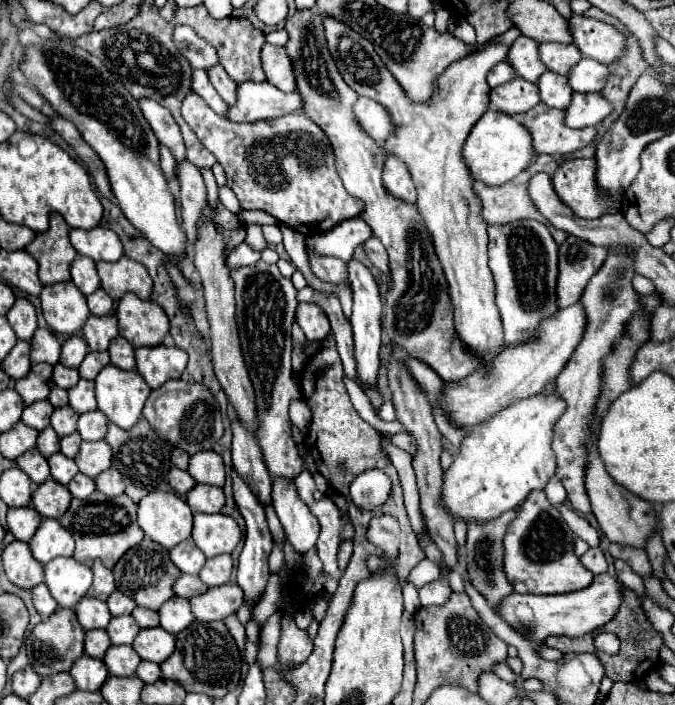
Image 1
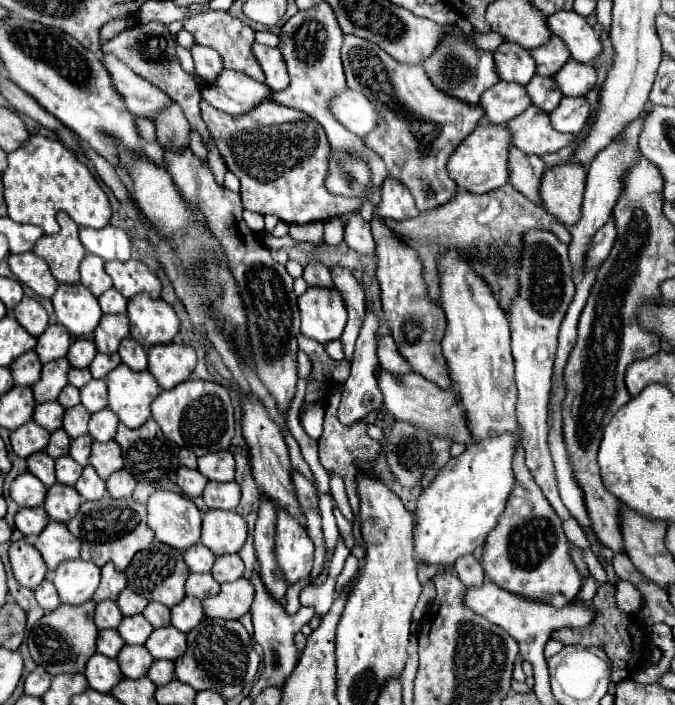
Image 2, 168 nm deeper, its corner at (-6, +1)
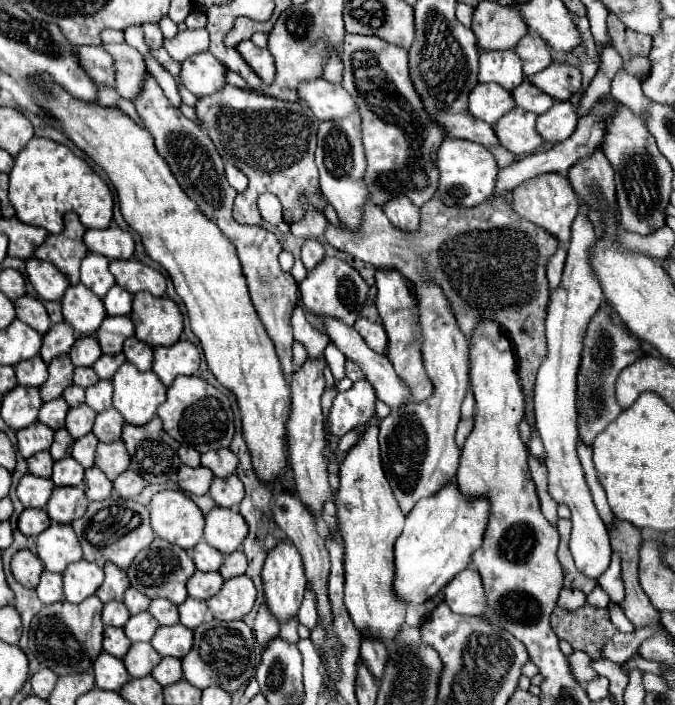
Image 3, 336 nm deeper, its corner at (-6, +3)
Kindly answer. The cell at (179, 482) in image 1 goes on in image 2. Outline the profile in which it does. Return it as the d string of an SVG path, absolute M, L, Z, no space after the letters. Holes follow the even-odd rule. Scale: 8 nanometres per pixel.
M188 467L178 469L178 487L182 489L184 495L188 495L188 497L202 495L206 483L208 483L208 479L200 471L194 471Z

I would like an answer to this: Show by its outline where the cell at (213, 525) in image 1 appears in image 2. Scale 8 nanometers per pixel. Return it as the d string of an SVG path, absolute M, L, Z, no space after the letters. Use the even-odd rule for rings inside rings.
M212 509L202 519L202 537L200 541L214 553L238 553L248 535L246 521L234 511Z

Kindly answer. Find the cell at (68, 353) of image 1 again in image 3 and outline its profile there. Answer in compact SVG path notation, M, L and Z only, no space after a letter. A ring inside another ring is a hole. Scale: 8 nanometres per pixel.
M94 335L76 339L76 343L70 349L70 359L76 367L92 367L100 355L102 355L102 351L100 351L98 339Z

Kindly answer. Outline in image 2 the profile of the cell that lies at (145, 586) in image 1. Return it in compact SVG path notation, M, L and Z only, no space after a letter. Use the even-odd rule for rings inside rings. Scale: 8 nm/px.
M154 541L148 549L138 551L126 569L128 587L132 591L138 591L138 595L146 597L148 601L158 601L166 607L174 607L176 603L180 603L184 599L184 595L186 595L184 583L186 583L188 575L190 575L190 571L182 559L182 553L160 541Z

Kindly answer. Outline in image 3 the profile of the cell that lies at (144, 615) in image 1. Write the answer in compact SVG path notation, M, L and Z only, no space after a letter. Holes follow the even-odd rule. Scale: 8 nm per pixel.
M154 599L150 603L148 611L156 617L156 621L160 625L174 625L174 623L178 623L178 607L174 603L166 601L166 599Z

